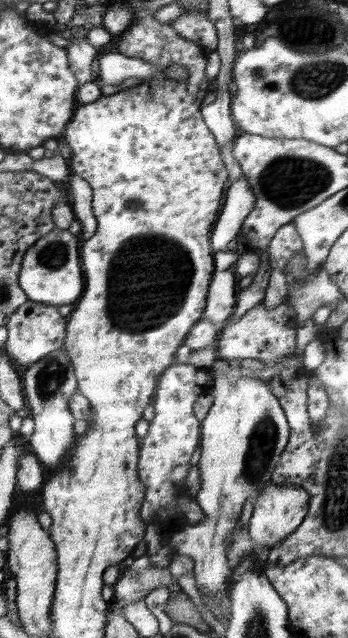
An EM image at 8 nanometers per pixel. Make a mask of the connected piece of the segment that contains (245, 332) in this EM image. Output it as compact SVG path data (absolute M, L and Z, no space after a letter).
M287 302L283 307L266 310L261 303L246 312L242 318L228 320L219 332L218 345L215 349L216 358L226 362L233 358L256 358L268 365L275 365L284 356L292 354L296 348L296 330L294 330L294 310Z

